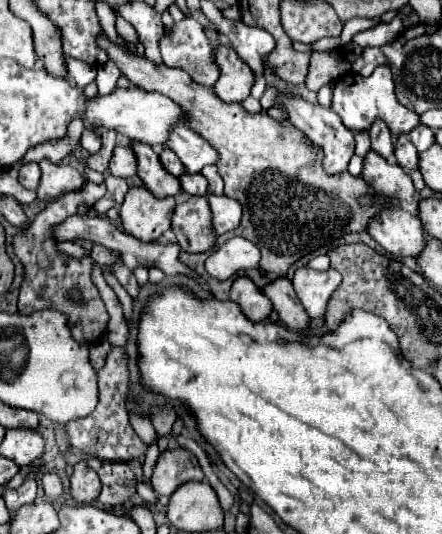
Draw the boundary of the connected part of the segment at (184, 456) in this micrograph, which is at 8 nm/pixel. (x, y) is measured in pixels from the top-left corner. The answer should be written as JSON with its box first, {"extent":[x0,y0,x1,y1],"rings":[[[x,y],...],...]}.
{"extent":[150,448,204,496],"rings":[[[170,448],[158,456],[150,484],[158,496],[170,496],[180,484],[190,480],[204,480],[198,458],[186,448]]]}

